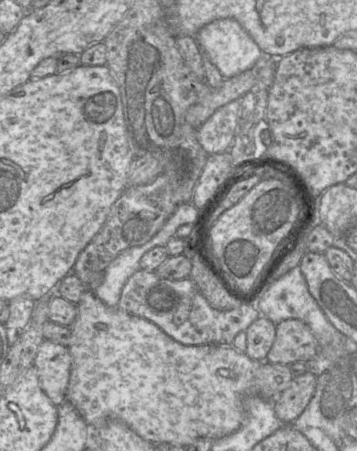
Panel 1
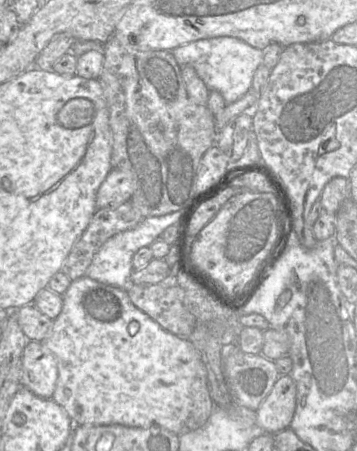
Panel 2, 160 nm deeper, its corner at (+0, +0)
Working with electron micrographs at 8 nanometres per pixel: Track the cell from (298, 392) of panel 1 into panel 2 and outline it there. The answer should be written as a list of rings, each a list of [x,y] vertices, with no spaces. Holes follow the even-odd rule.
[[[290,375],[279,376],[256,411],[261,433],[277,433],[289,428],[296,409],[296,395],[296,385]]]

